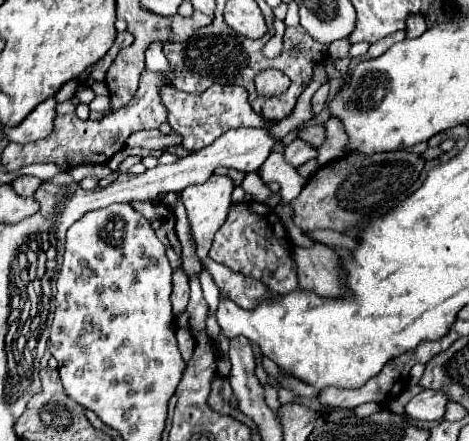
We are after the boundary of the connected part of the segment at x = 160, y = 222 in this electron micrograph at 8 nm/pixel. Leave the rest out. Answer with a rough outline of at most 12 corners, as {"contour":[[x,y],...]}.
{"contour":[[159,204],[131,206],[151,220],[157,238],[167,248],[173,268],[181,246],[171,210]]}

